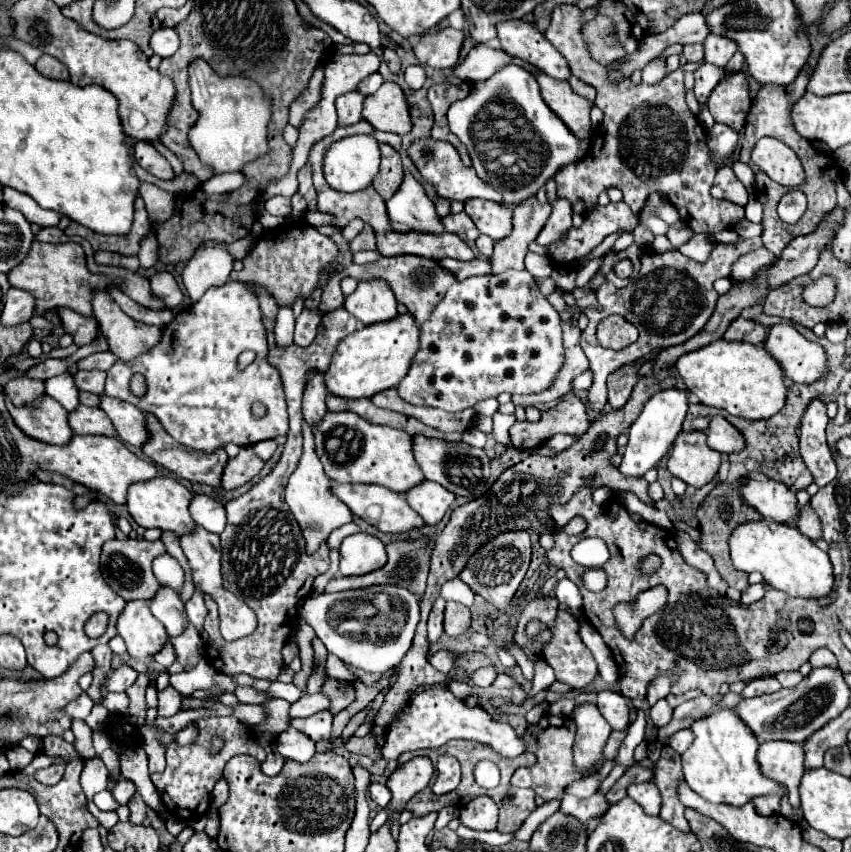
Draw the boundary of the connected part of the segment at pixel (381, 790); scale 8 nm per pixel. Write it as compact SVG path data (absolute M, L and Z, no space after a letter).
M373 783L373 785L369 787L369 793L371 793L371 799L373 799L379 807L385 807L385 805L389 803L389 799L391 799L389 789L387 789L385 785L381 785L381 783Z

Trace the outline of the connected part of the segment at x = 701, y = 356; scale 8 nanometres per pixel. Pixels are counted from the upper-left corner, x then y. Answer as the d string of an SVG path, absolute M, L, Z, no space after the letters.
M719 339L703 349L681 355L675 363L675 369L685 381L685 387L701 403L725 409L731 415L743 419L767 419L783 409L787 395L783 371L779 363L771 359L767 351L763 351L763 347Z

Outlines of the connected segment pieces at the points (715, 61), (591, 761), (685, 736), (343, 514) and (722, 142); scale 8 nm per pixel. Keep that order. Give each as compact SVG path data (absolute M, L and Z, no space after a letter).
M709 35L703 41L703 49L705 49L705 61L717 67L725 67L727 61L737 51L733 41L727 41L727 37L719 37L719 35Z
M595 703L575 705L571 713L577 725L575 737L575 767L581 771L591 771L601 761L601 749L611 733L605 717L599 713Z
M681 729L681 731L677 731L669 741L667 741L667 745L669 747L673 747L677 753L685 753L687 749L689 749L689 745L693 743L693 731L691 729Z
M303 420L302 428L303 455L301 455L301 461L299 461L295 473L291 475L291 479L289 479L289 483L285 487L285 501L287 501L293 517L297 519L297 523L299 523L299 527L303 531L303 537L305 537L305 543L307 543L307 555L311 555L311 553L315 553L319 549L321 543L327 541L327 537L329 537L329 533L333 529L353 521L353 513L343 501L339 501L331 493L331 481L325 475L319 457L315 455L313 431L307 425L307 421Z
M721 123L713 125L713 129L709 133L707 147L709 147L711 155L713 155L713 161L715 161L717 169L723 165L727 155L735 153L737 141L739 141L739 133L737 131L731 131L727 125L721 125Z

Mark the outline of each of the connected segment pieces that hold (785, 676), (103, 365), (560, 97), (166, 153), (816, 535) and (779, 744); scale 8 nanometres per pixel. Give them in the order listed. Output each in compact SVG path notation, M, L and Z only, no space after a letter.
M799 671L779 672L775 677L781 683L782 688L795 687L803 680L803 676Z
M93 353L89 359L81 359L77 361L79 369L99 369L99 371L109 371L111 365L115 363L115 357L111 357L111 353Z
M537 73L537 83L541 87L541 97L549 105L549 109L563 119L563 123L577 135L587 137L591 135L591 121L589 111L593 107L591 101L577 95L567 81L553 79L545 73Z
M153 141L153 147L155 147L155 149L159 149L159 153L161 153L161 155L163 155L163 157L165 157L169 163L171 163L175 177L177 177L177 175L181 175L181 171L183 171L181 161L179 161L179 159L177 159L177 157L175 157L175 155L173 155L173 153L171 153L171 151L169 151L169 149L167 149L167 147L161 143L161 141L157 141L157 143Z
M810 504L804 507L801 517L797 522L797 527L813 541L818 541L822 537L821 522Z
M765 741L759 747L759 765L767 777L775 777L775 781L787 785L789 802L800 808L798 787L805 771L803 745L791 741Z

